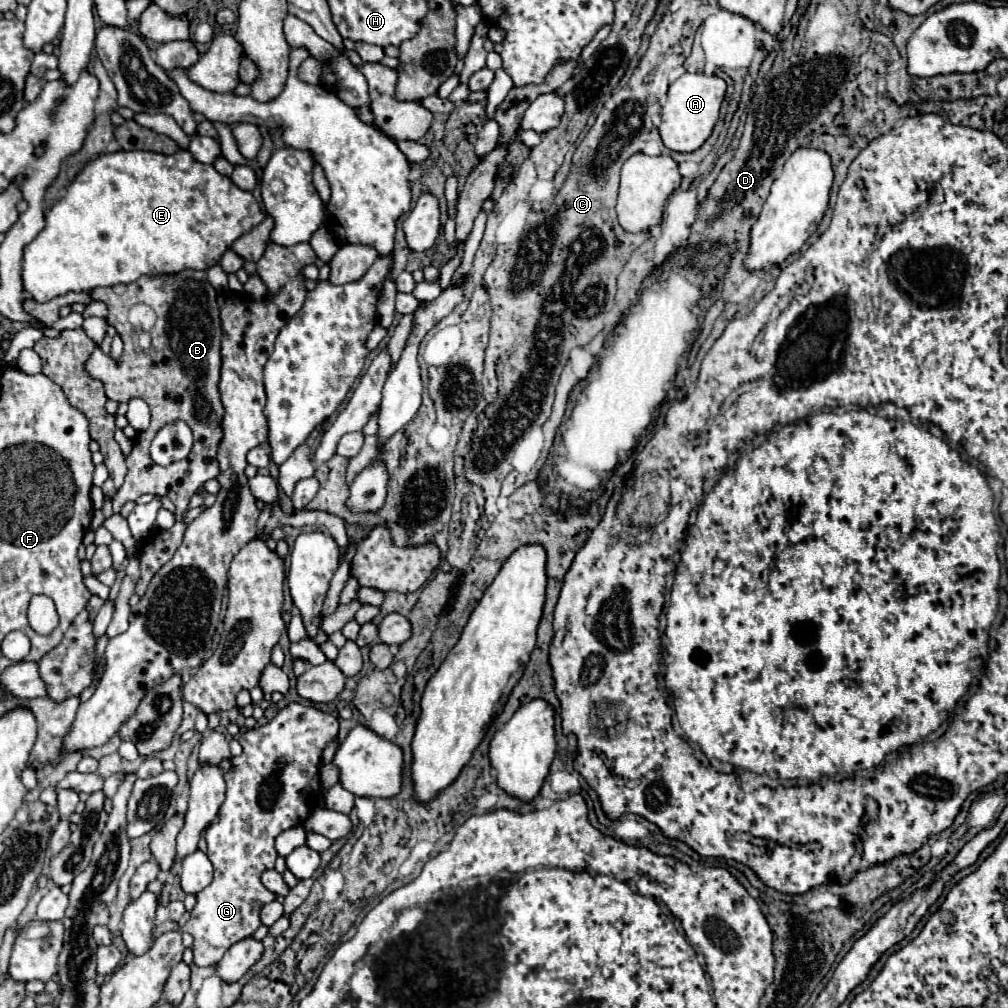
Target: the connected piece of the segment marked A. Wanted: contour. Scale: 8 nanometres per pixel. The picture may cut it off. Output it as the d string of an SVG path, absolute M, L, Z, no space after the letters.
M685 72L677 78L667 92L667 102L661 108L659 134L663 144L675 152L695 152L711 134L715 122L719 120L719 108L725 96L725 80L717 76L707 76L703 72Z

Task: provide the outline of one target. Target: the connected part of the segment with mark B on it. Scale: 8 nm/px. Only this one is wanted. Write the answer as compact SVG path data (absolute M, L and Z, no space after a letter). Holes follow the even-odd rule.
M183 270L179 274L153 274L153 276L141 276L139 282L133 284L125 284L125 286L109 286L109 288L97 288L93 290L93 298L101 300L107 304L109 308L109 316L107 318L121 318L121 326L117 328L119 336L123 338L125 350L121 354L119 360L113 360L110 355L105 355L100 347L95 348L89 358L89 374L93 374L93 378L101 380L105 384L105 394L111 400L117 402L129 402L131 398L141 398L149 404L151 408L151 426L145 432L139 432L135 438L135 446L133 452L127 458L127 476L123 486L117 490L117 494L113 496L113 512L119 514L123 504L129 500L139 498L141 494L149 492L155 496L167 496L173 504L175 504L175 518L177 524L169 530L161 530L155 532L151 538L147 538L139 552L137 552L137 560L141 566L141 574L135 586L135 594L137 588L139 590L147 590L151 578L157 574L157 570L175 554L175 550L181 546L181 538L183 532L187 528L185 524L185 514L189 508L189 500L191 496L211 478L219 476L219 462L217 462L217 450L223 438L223 428L221 428L221 420L223 420L223 404L219 398L219 368L221 368L221 352L219 352L219 344L221 344L221 320L219 320L219 306L217 306L217 292L211 286L211 282L207 280L207 274L203 270ZM135 304L147 304L157 312L157 324L153 324L153 330L139 330L135 332L133 326L127 320L129 308ZM173 420L185 420L191 430L193 430L193 438L195 444L191 448L189 458L173 462L169 466L159 466L151 460L149 456L149 446L153 436L157 434L159 428L165 426L165 422L173 422Z

